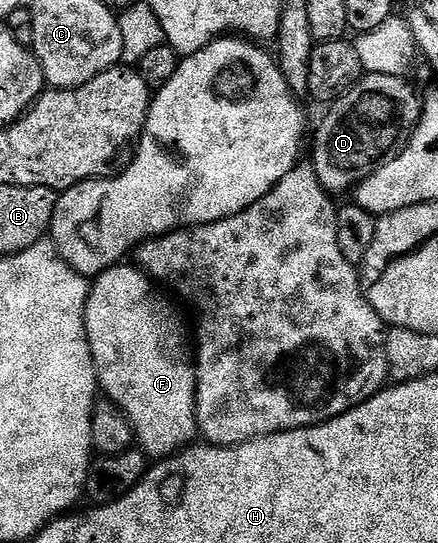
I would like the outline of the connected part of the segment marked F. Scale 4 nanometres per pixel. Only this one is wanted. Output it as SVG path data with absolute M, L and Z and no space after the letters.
M112 266L93 280L86 302L88 341L98 370L99 388L105 398L111 399L130 418L141 450L150 457L169 457L191 446L199 434L198 369L192 354L192 339L186 336L181 313L164 296L158 295L155 280L137 266L126 266Z

